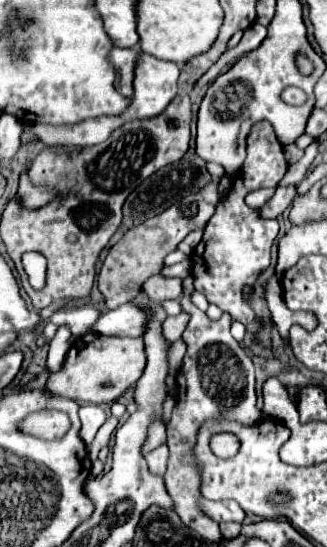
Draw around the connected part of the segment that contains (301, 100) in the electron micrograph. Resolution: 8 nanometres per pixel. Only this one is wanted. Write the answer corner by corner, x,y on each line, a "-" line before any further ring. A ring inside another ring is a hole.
293,86
284,89
281,98
287,104
295,106
304,104
307,99
306,94
302,90

